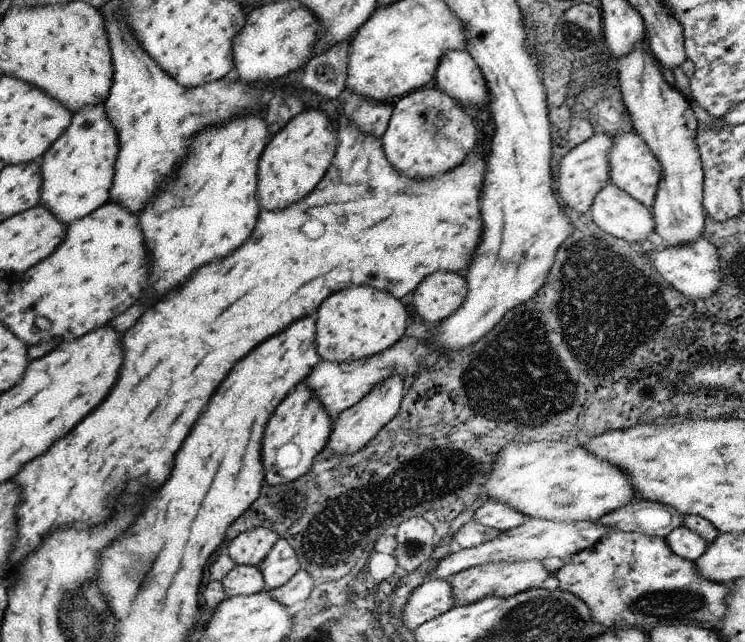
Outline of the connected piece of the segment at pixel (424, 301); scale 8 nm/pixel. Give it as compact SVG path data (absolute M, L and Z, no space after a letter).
M435 272L431 274L431 278L423 278L423 282L419 282L417 290L409 296L409 308L413 308L413 316L421 316L423 322L437 322L447 318L453 310L457 310L465 298L465 280L459 274L453 272Z

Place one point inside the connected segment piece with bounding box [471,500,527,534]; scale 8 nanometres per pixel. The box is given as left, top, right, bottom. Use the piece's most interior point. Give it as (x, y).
(494, 515)

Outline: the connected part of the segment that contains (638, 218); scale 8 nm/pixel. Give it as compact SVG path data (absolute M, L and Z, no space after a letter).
M613 184L597 194L587 216L603 232L627 242L643 242L651 232L655 232L655 218L649 214L647 206Z

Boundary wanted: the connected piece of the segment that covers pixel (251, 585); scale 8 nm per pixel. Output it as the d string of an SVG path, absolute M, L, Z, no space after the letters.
M233 566L221 580L225 600L235 596L253 596L265 588L263 574L257 566Z

